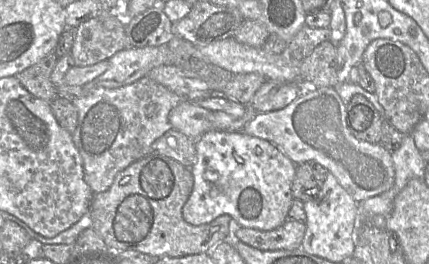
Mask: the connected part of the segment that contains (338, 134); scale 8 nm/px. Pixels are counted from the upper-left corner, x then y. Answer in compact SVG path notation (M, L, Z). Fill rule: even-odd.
M304 87L301 94L283 109L271 112L258 112L242 129L248 135L255 136L272 143L286 155L295 165L316 161L332 173L339 184L357 202L388 191L394 184L395 169L391 152L379 143L369 143L352 135L347 125L346 105L334 88Z

